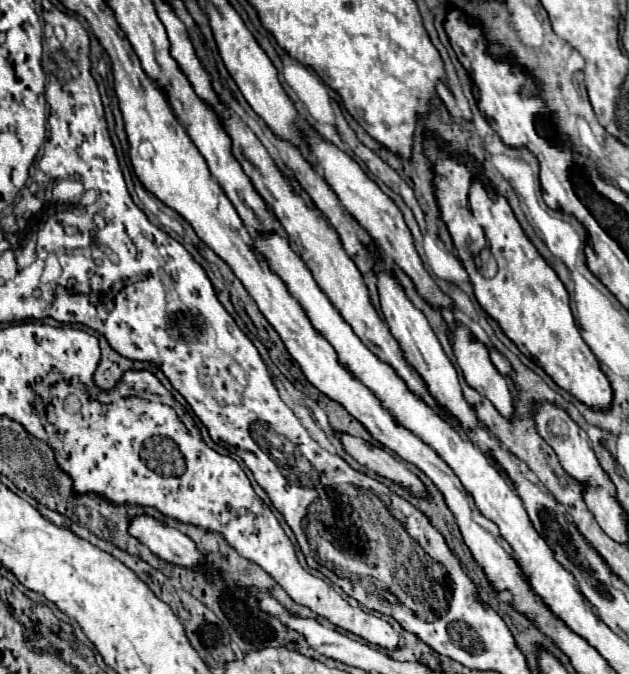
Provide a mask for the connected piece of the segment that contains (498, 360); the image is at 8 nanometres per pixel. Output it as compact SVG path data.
M490 349L490 357L492 357L492 363L494 363L494 367L496 367L496 369L498 369L502 375L510 375L510 373L512 373L508 359L506 359L504 355L500 355L496 349Z

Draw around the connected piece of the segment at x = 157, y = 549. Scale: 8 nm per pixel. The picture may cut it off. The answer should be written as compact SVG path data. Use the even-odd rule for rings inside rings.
M146 513L134 515L130 519L128 533L168 563L192 567L192 565L204 561L202 553L198 553L198 549L190 537L186 537L178 529L168 527L162 521L154 519Z

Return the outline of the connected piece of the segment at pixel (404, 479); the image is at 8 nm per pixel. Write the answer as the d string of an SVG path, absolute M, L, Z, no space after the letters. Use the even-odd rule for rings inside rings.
M340 433L340 441L342 447L348 455L352 455L360 465L368 467L370 471L388 477L400 485L404 485L406 489L410 489L414 495L426 495L422 481L406 467L406 463L400 463L398 459L394 459L388 451L384 451L382 447L376 447L360 437L348 435L348 433Z

